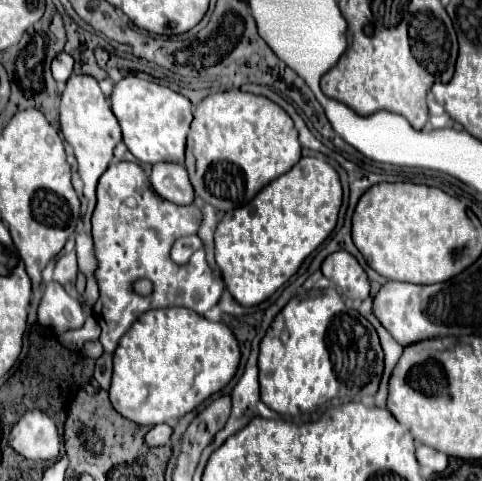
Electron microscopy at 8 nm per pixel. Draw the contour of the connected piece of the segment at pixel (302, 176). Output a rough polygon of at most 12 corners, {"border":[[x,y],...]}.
{"border":[[301,158],[227,212],[215,260],[233,298],[277,292],[333,232],[335,168]]}

